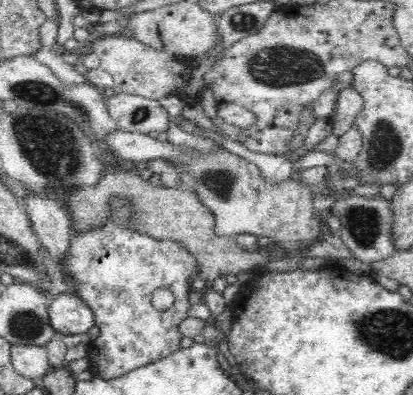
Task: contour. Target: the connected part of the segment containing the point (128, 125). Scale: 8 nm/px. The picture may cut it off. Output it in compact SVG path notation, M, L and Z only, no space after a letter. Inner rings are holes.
M114 93L106 98L107 109L116 121L118 130L150 133L167 130L170 116L156 99L146 99L139 95Z

